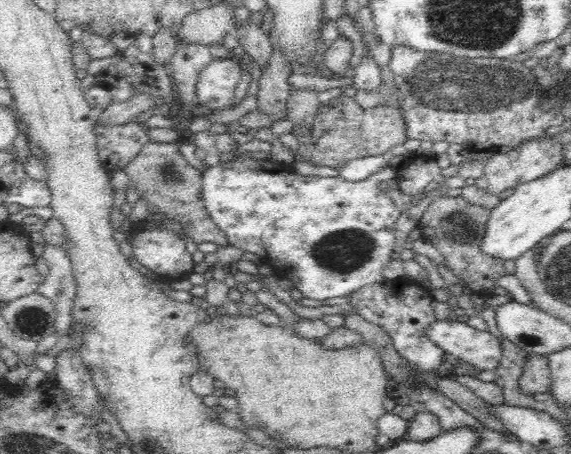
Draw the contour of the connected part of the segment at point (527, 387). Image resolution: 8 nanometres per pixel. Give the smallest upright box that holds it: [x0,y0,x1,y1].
[519,353,552,393]

